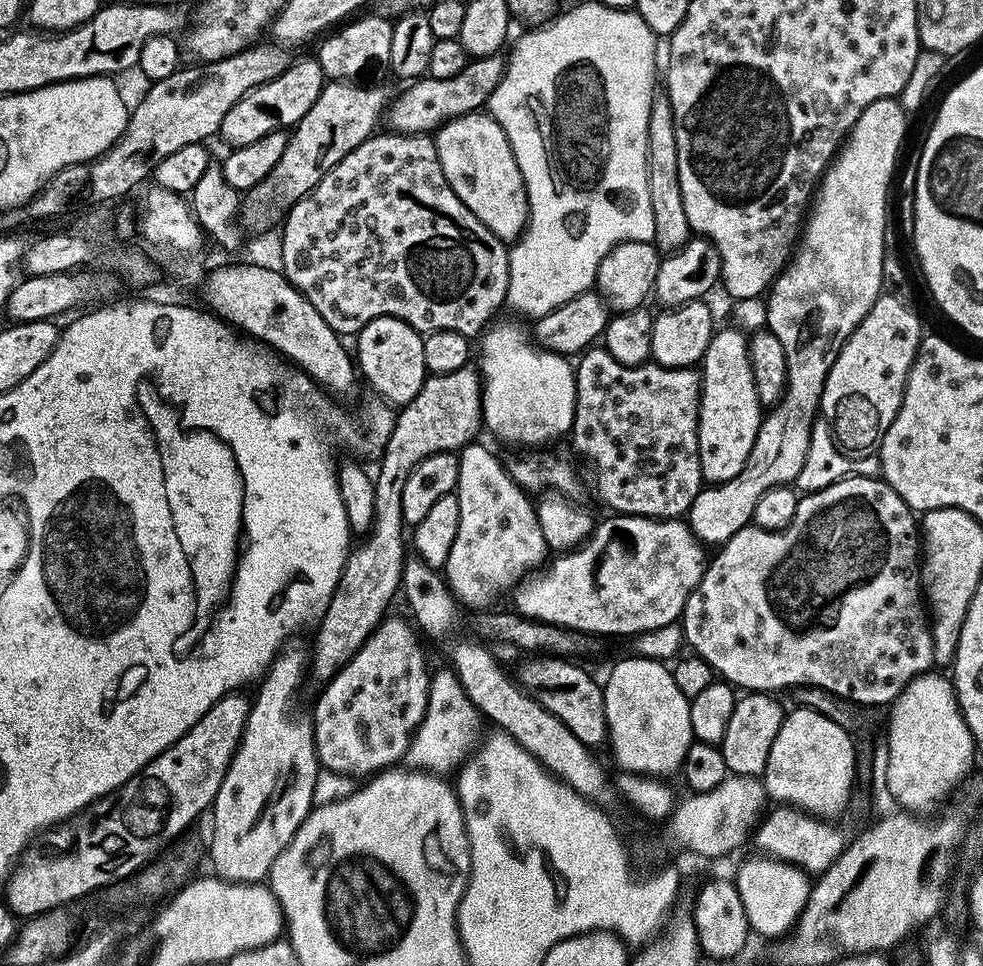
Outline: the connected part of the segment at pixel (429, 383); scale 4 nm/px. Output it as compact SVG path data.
M472 366L442 376L429 375L415 398L395 413L392 432L382 444L384 453L380 456L380 469L374 472L376 517L372 519L370 531L363 537L364 544L357 548L355 545L349 551L338 586L319 617L316 645L310 648L311 679L313 676L319 682L331 680L380 624L392 599L398 596L400 574L406 559L402 486L406 486L410 470L414 470L422 458L430 458L430 454L459 453L465 444L471 444L479 437L476 435L482 432L483 418L482 381L479 371Z

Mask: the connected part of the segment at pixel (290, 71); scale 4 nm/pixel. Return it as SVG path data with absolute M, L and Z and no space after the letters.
M293 59L292 65L278 74L278 78L252 88L226 113L219 135L224 136L226 143L232 144L228 146L243 150L258 142L258 138L266 138L266 134L291 129L304 117L306 110L318 102L318 94L322 94L325 83L324 68L316 59Z

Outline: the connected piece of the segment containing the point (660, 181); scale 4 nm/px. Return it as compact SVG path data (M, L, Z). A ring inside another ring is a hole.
M655 93L652 97L648 134L647 181L650 185L651 209L654 212L653 243L661 253L673 253L685 245L692 231L682 206L681 183L678 182L677 139L674 138L673 112L668 95Z

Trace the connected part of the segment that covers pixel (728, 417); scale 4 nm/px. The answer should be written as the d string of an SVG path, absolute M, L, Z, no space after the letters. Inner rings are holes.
M735 326L721 332L719 329L702 361L698 446L702 474L709 485L721 484L737 476L746 466L750 450L758 438L762 405L754 386L748 341L749 337Z

